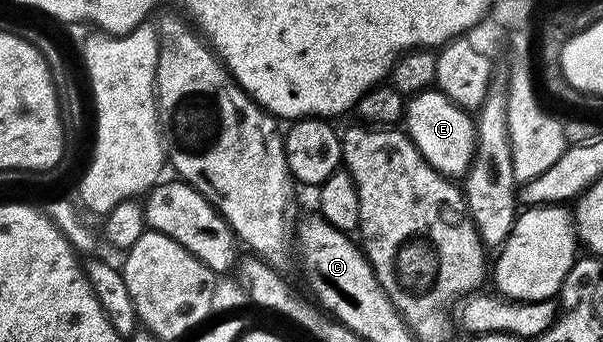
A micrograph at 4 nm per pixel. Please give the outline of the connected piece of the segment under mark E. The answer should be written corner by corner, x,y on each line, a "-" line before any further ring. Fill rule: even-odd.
432,87
414,94
406,102
406,119
407,136
435,170
452,179
462,178
467,173
475,158
476,146
476,122
468,110
455,105
438,88

